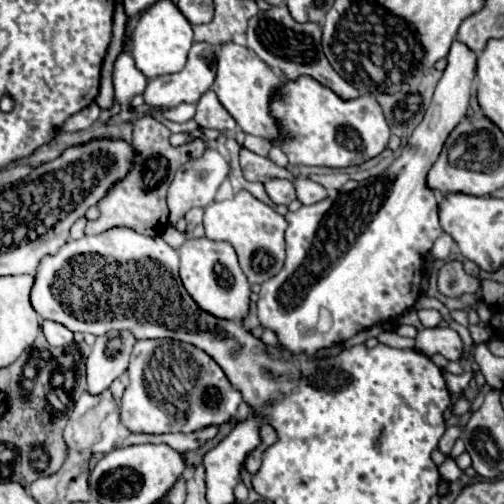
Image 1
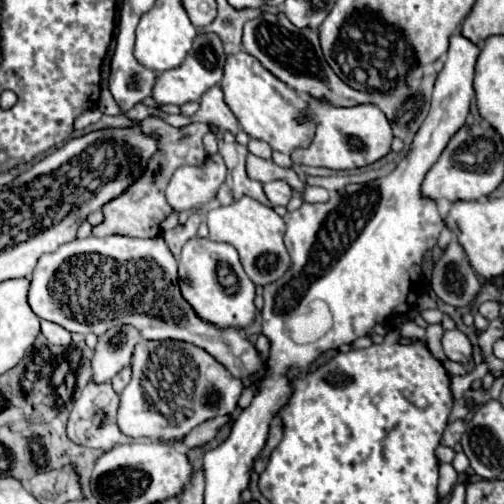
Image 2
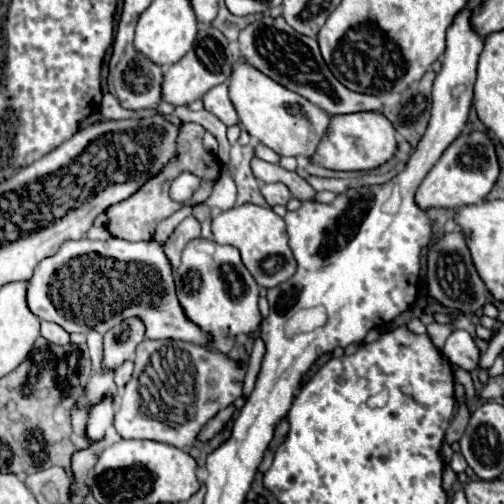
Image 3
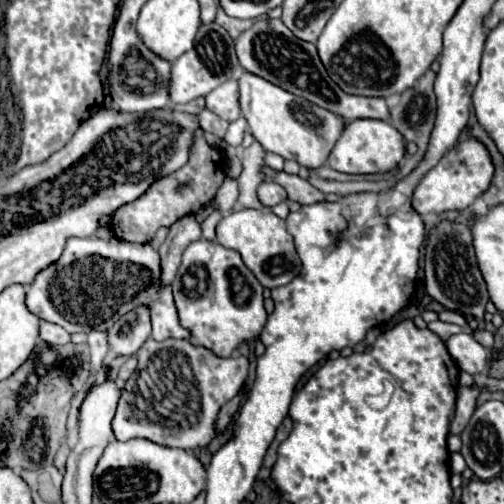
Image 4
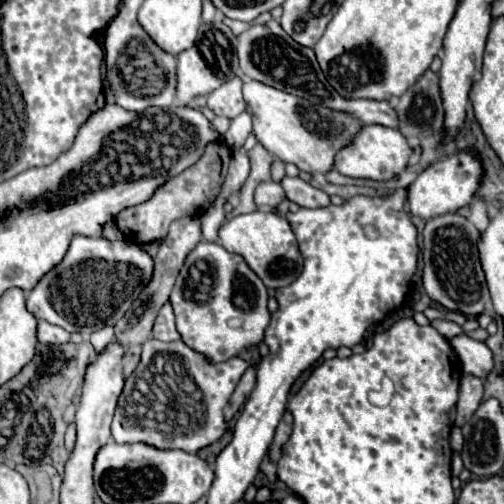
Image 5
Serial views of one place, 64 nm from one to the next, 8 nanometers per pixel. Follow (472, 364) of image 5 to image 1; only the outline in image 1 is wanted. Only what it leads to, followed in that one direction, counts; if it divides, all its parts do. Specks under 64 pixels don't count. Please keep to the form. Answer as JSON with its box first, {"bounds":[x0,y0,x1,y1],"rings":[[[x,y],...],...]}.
{"bounds":[416,328,464,360],"rings":[[[426,328],[416,336],[416,348],[426,356],[442,354],[448,360],[462,360],[464,344],[452,328]]]}

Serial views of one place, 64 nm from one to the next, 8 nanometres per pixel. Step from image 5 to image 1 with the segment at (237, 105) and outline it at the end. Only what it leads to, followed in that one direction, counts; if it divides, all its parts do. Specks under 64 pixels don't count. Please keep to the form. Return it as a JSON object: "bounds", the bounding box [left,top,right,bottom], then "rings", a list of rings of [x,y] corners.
{"bounds":[194,90,238,132],"rings":[[[208,90],[196,104],[196,116],[194,120],[202,128],[216,128],[220,132],[234,132],[238,128],[236,120],[230,116],[230,112],[220,104],[216,92]]]}

